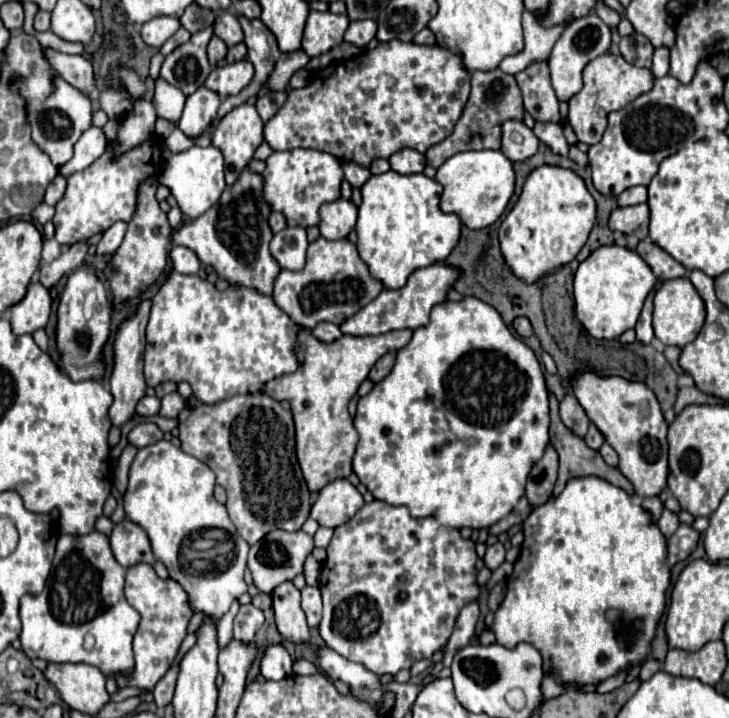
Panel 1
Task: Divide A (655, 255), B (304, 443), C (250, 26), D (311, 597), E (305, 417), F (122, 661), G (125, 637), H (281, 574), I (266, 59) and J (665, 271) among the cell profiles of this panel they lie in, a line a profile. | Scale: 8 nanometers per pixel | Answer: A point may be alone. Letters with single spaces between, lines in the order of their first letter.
A J
B E
C I
D
F G
H

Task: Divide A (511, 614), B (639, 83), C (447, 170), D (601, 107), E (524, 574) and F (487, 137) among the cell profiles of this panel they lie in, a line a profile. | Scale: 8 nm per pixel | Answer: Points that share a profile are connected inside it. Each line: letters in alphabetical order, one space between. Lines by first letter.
A E
B D
C
F

